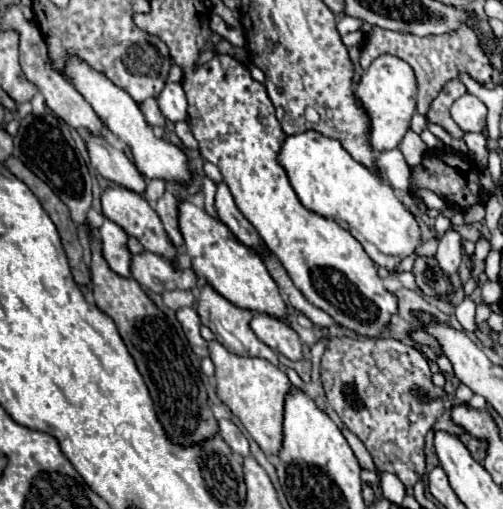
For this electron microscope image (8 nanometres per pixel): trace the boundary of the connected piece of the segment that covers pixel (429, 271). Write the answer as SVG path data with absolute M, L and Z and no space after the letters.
M416 258L416 264L414 264L412 272L416 276L416 284L420 286L420 290L424 294L438 296L438 298L448 294L450 280L438 268L436 258Z

